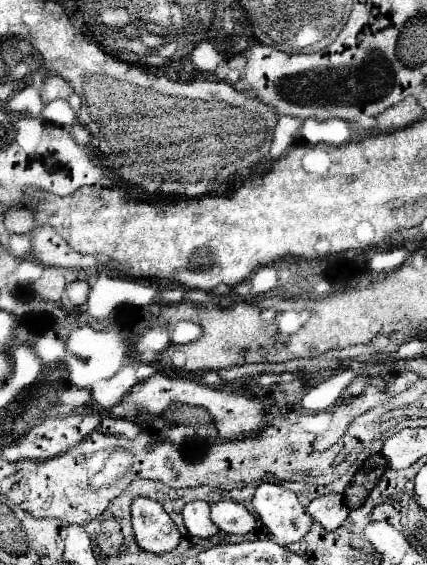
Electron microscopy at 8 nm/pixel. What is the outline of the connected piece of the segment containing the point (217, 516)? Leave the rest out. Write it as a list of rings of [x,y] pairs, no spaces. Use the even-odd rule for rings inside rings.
[[[233,500],[211,504],[211,520],[225,534],[249,534],[257,524],[255,516],[243,504],[237,504]]]

